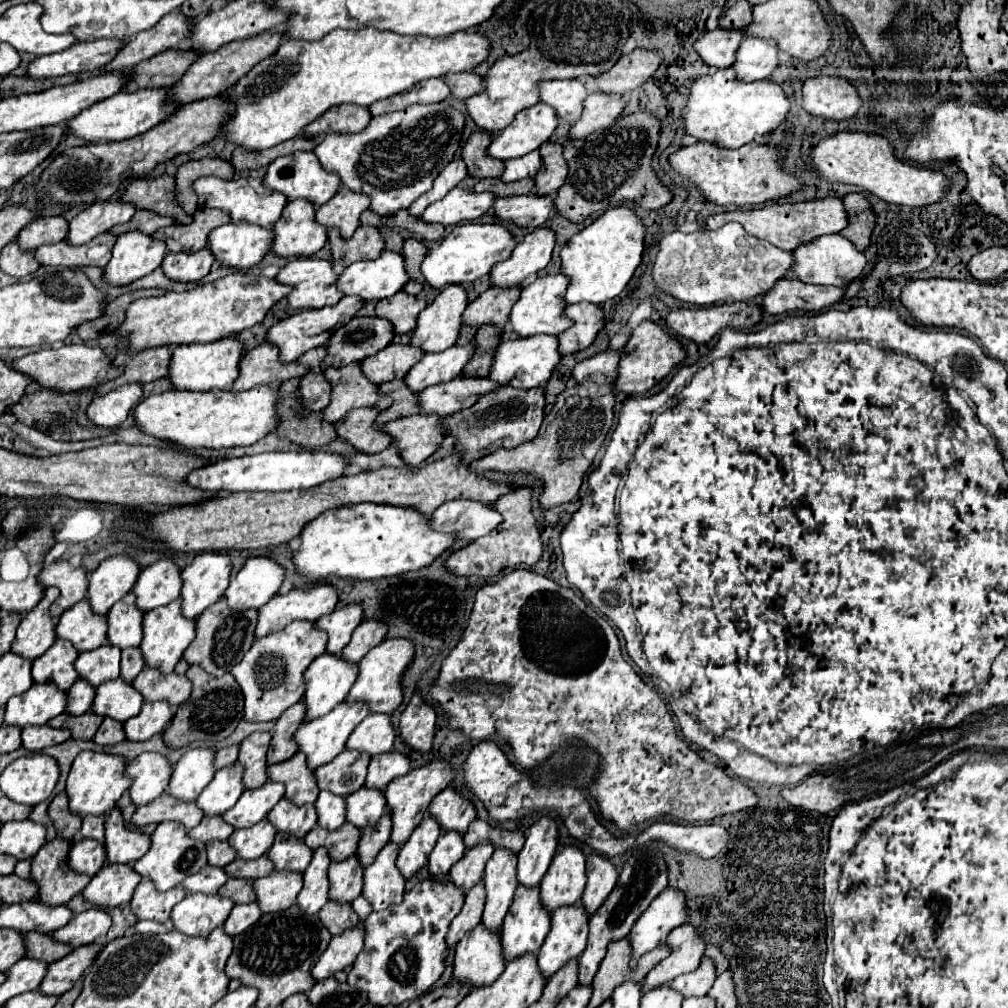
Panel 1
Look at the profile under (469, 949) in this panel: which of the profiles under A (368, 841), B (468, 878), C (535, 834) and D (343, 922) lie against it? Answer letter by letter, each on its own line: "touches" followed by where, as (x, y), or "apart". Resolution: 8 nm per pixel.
A: apart
B: apart
C: apart
D: apart

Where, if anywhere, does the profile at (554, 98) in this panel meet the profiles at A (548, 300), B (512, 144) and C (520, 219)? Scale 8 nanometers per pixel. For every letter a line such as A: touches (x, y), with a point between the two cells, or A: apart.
A: apart
B: touches (551, 107)
C: apart

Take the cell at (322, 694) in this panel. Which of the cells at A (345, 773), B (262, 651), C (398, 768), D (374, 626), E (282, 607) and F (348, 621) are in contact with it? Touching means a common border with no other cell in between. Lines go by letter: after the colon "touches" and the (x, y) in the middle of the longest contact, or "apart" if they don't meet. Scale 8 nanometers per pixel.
A: apart
B: touches (304, 671)
C: apart
D: touches (347, 661)
E: apart
F: touches (332, 654)

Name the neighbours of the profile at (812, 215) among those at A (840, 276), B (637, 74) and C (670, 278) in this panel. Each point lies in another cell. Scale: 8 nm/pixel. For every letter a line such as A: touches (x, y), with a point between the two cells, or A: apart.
A: touches (813, 239)
B: apart
C: touches (749, 234)

